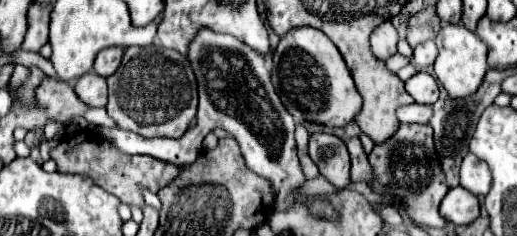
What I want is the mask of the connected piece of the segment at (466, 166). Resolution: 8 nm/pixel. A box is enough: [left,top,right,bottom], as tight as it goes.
[460,153,492,195]

